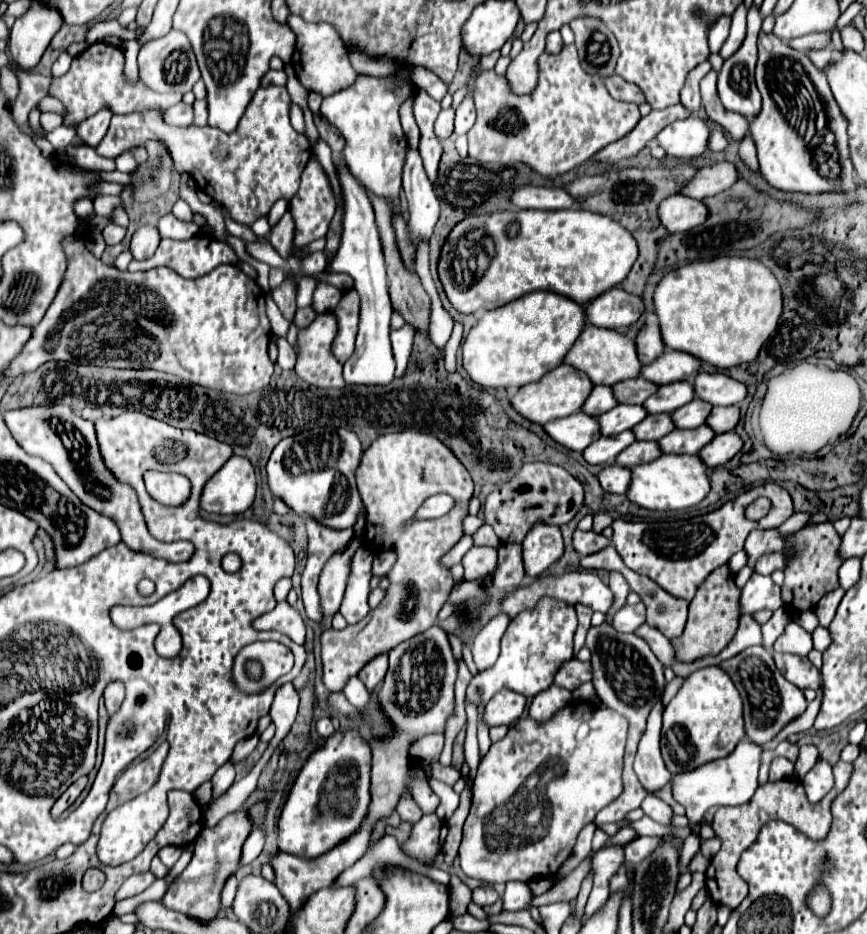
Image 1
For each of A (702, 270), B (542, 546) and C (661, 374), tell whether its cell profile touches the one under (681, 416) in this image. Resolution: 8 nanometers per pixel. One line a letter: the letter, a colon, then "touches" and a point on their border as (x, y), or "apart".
A: apart
B: apart
C: apart

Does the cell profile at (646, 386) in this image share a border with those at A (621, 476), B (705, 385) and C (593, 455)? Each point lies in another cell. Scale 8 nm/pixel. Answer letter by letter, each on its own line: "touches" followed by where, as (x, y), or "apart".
A: apart
B: apart
C: apart

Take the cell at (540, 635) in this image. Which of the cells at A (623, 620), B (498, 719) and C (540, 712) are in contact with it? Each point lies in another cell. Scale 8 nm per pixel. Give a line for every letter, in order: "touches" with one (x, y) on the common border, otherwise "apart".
A: apart
B: touches (510, 690)
C: touches (541, 691)

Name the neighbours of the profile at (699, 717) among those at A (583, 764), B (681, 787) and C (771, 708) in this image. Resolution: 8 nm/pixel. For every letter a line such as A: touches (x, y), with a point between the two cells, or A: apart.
A: apart
B: touches (710, 761)
C: touches (739, 695)

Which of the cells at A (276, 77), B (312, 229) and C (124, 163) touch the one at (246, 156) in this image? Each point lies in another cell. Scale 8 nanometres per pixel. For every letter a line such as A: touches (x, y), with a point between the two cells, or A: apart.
A: touches (272, 86)
B: touches (300, 175)
C: touches (121, 153)

